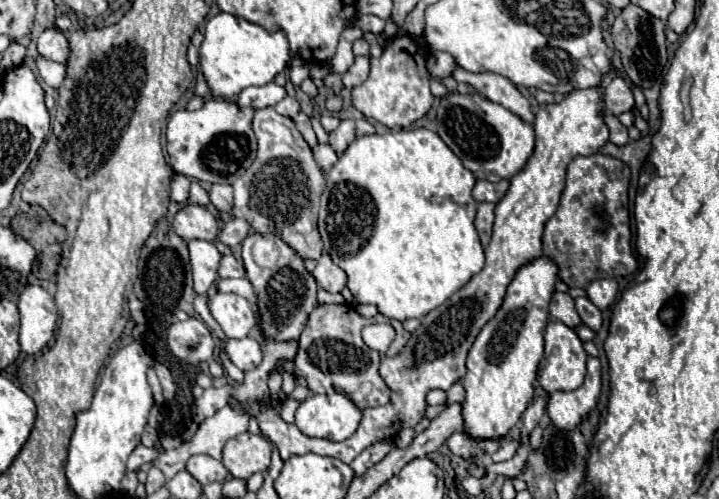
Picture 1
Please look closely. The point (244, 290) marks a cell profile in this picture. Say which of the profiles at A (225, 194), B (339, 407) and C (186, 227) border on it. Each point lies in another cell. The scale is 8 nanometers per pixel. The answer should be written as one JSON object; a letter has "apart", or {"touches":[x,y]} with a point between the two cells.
{"A":"apart","B":"apart","C":"apart"}

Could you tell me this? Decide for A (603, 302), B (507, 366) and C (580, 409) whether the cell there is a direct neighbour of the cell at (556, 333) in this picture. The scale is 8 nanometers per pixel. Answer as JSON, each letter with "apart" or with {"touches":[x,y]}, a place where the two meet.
{"A":"apart","B":{"touches":[543,351]},"C":{"touches":[575,388]}}

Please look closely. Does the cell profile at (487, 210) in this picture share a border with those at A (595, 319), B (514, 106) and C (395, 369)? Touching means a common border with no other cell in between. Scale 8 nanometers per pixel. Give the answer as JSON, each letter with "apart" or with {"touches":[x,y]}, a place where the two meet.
{"A":"apart","B":"apart","C":{"touches":[492,225]}}

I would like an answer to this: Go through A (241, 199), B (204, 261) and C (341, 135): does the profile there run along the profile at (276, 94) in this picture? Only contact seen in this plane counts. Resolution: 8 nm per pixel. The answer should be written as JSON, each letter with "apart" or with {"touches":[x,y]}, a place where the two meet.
{"A":{"touches":[264,108]},"B":"apart","C":"apart"}

